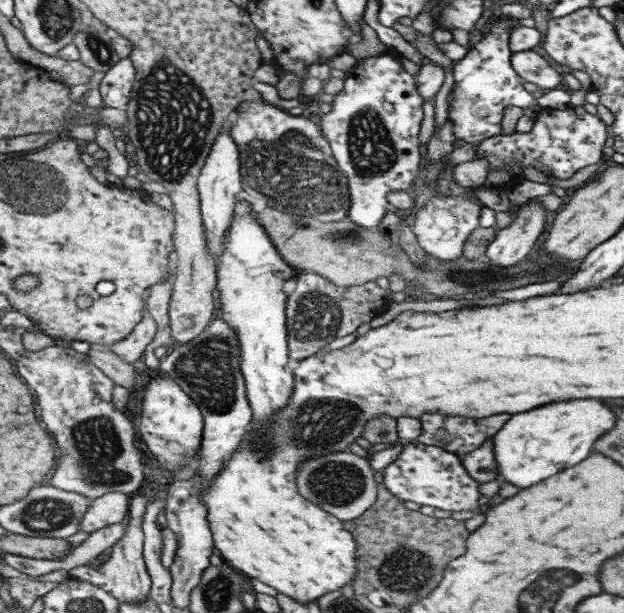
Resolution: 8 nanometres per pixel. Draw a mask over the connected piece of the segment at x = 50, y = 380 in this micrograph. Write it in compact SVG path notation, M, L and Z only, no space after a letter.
M51 345L35 352L26 350L16 361L16 367L35 391L41 418L59 445L59 467L47 485L91 500L111 492L127 496L135 492L143 480L143 472L139 452L133 448L133 428L115 410L115 382L91 360L90 354Z

